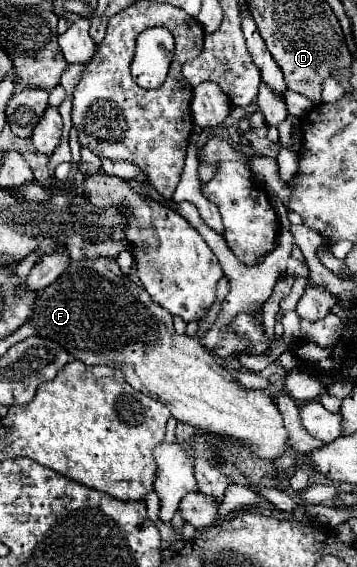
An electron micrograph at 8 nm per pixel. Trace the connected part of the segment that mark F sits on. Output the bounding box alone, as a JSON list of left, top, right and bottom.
[27,258,285,460]

